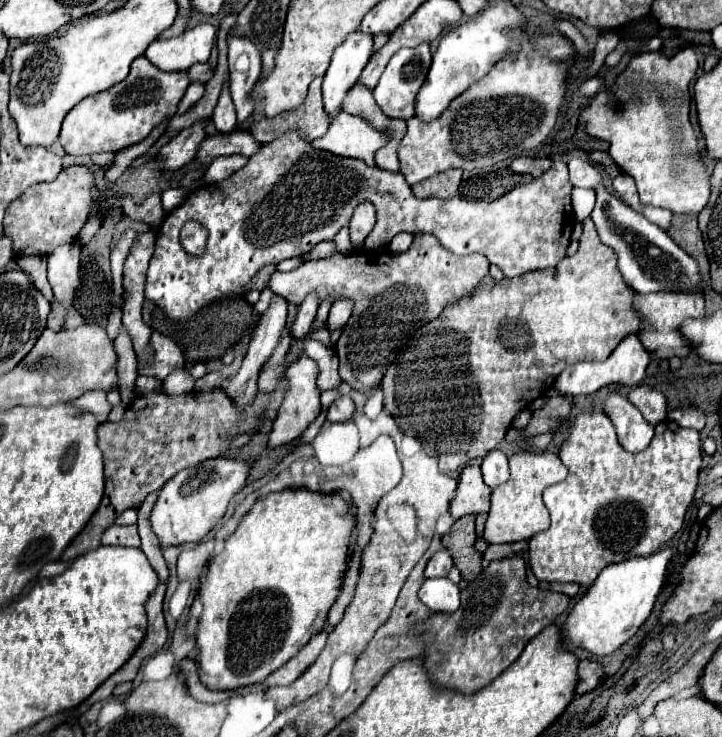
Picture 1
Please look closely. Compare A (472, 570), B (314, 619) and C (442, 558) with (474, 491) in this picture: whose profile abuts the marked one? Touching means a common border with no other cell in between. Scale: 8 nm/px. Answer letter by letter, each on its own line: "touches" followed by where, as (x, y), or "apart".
A: touches (464, 516)
B: apart
C: apart

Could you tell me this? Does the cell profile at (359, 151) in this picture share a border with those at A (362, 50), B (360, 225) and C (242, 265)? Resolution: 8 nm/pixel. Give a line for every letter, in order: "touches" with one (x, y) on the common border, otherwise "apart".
A: touches (336, 117)
B: apart
C: touches (343, 156)

